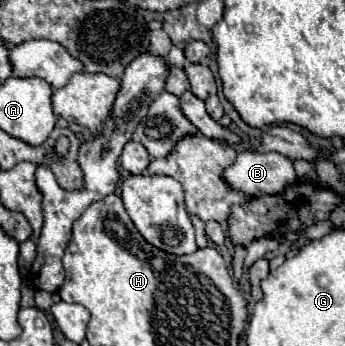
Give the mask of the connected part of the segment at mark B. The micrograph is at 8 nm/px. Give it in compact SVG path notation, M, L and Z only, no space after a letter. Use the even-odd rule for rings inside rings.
M242 151L234 165L224 171L224 179L232 189L246 195L276 195L284 193L288 185L298 181L292 159L280 153L256 153Z

